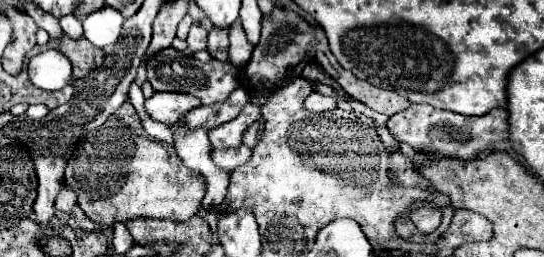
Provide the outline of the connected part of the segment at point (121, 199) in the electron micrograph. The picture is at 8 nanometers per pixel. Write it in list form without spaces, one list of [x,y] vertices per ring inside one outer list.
[[[125,102],[125,104],[111,116],[111,120],[107,120],[107,124],[103,124],[103,128],[97,128],[95,132],[89,132],[89,134],[77,144],[77,148],[75,148],[75,152],[73,152],[73,156],[69,158],[67,168],[65,168],[65,186],[71,188],[71,190],[77,194],[77,204],[81,206],[81,210],[83,210],[93,222],[97,222],[97,224],[107,224],[107,226],[111,226],[111,224],[115,224],[115,222],[129,222],[129,220],[135,220],[135,218],[155,218],[155,220],[175,220],[175,222],[183,222],[183,220],[191,218],[191,216],[201,208],[201,200],[203,200],[203,196],[205,196],[205,178],[203,178],[201,174],[185,168],[183,162],[181,162],[181,158],[175,154],[175,150],[173,150],[171,146],[167,148],[163,142],[157,142],[157,140],[153,140],[151,136],[147,136],[145,130],[143,130],[143,126],[141,126],[141,122],[139,122],[139,116],[137,116],[135,108],[133,108],[129,102]]]

